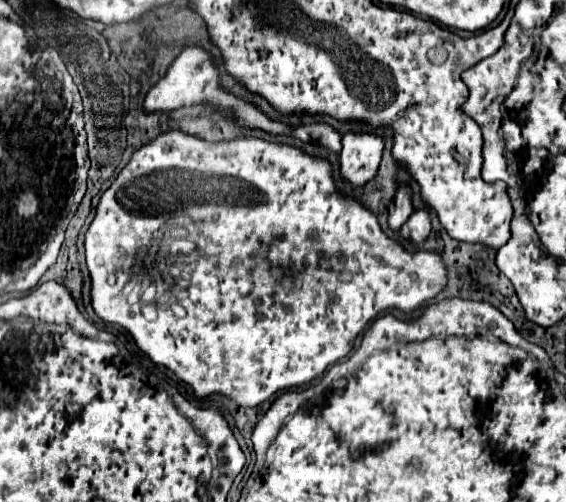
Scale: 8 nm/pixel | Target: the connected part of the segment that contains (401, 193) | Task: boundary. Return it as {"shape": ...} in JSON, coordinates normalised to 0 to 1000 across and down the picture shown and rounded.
{"shape":[[[714,371],[700,382],[696,398],[686,410],[686,450],[703,462],[710,454],[710,446],[724,434],[728,426],[728,402],[724,402],[724,375]]]}

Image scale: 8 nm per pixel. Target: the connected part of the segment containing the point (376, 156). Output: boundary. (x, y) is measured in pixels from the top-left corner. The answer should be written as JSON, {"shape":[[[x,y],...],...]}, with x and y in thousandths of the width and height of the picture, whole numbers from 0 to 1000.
{"shape":[[[608,267],[601,299],[601,351],[615,367],[640,375],[664,351],[675,295],[678,279],[668,267]]]}

